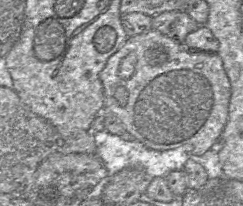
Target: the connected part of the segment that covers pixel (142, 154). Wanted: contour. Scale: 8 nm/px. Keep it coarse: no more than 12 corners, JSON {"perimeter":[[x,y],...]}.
{"perimeter":[[106,130],[93,132],[109,176],[124,168],[166,177],[184,169],[193,146],[158,151]]}

